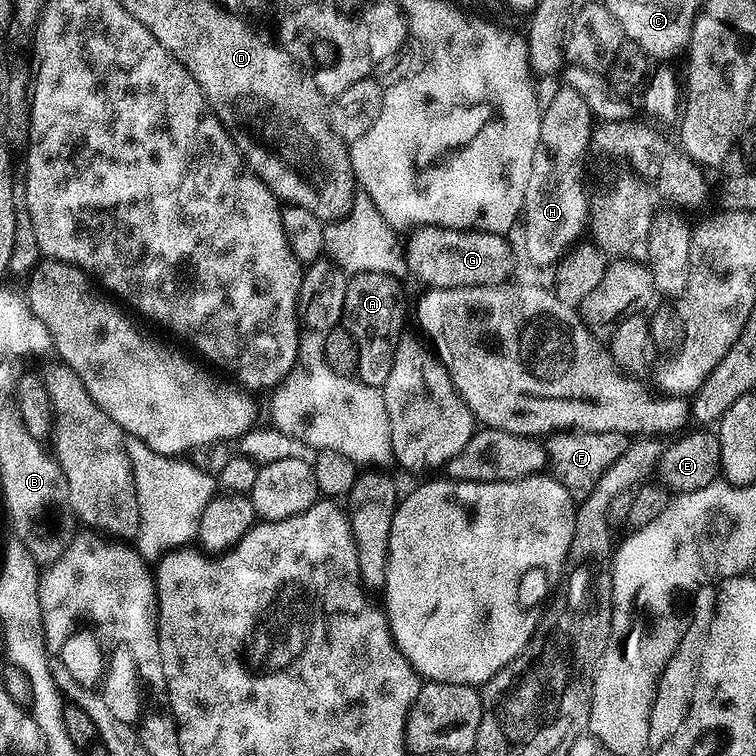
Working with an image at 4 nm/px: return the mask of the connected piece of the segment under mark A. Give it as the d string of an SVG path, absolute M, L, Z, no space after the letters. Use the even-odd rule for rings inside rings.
M360 272L349 279L346 286L346 302L344 303L344 318L342 327L354 338L358 346L358 366L355 375L366 386L374 386L383 389L386 378L390 378L390 369L394 366L394 354L400 341L405 335L404 328L404 288L397 277L390 274L378 274L377 272Z

